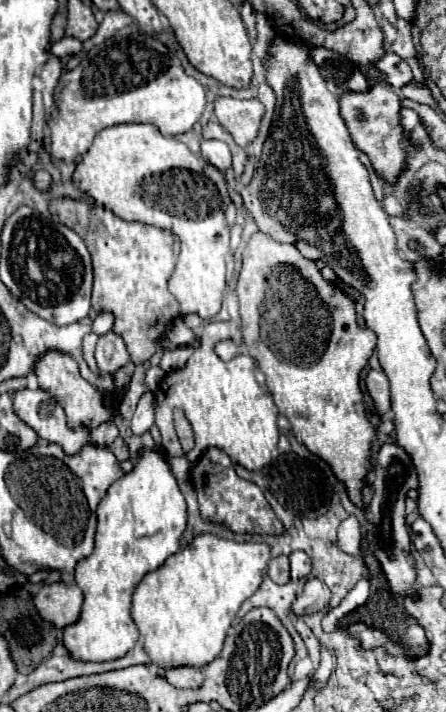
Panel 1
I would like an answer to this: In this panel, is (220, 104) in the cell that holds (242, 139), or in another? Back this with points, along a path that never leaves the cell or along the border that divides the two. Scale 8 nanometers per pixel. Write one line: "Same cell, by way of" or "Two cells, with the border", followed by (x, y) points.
Same cell, by way of (231, 121)

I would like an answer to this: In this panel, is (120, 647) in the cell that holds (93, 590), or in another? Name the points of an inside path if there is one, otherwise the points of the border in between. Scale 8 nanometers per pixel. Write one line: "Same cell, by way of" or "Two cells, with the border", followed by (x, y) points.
Same cell, by way of (108, 635)

